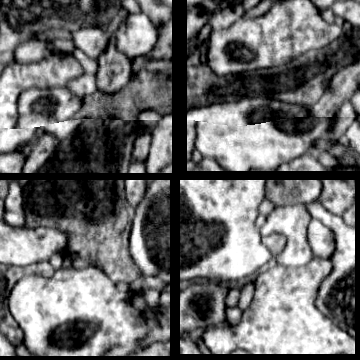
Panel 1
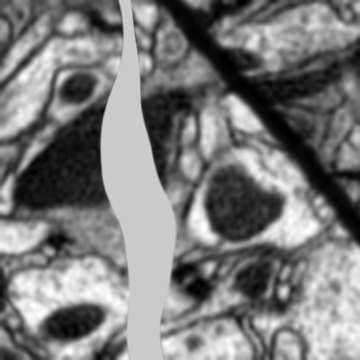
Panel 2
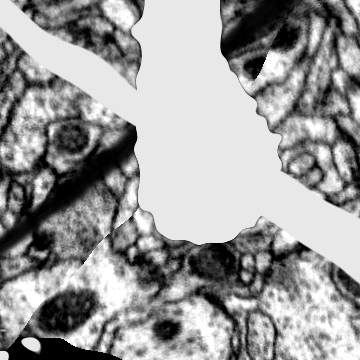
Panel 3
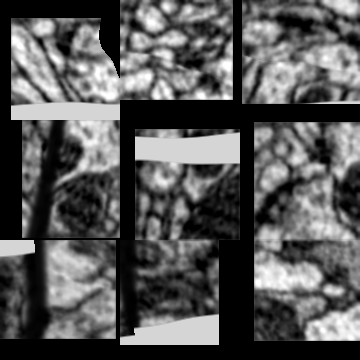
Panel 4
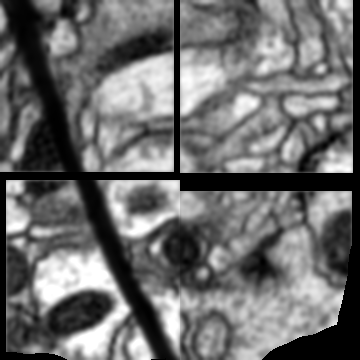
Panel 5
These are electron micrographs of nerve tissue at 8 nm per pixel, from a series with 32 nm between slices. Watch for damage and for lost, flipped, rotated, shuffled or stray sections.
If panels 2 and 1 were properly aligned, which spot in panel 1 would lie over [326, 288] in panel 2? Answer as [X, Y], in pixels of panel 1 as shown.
[277, 309]

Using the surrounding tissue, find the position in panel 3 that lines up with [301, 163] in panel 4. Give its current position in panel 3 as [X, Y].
[335, 190]

